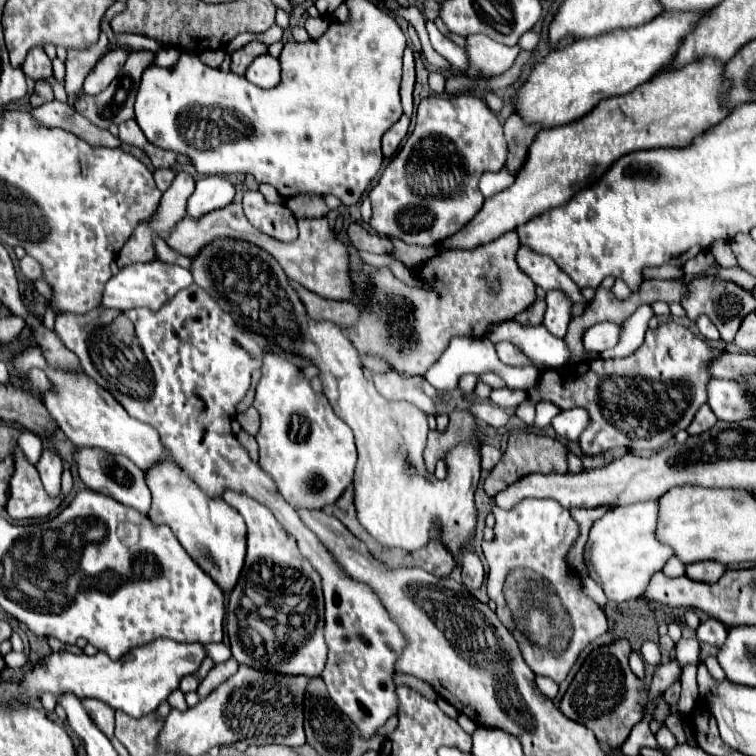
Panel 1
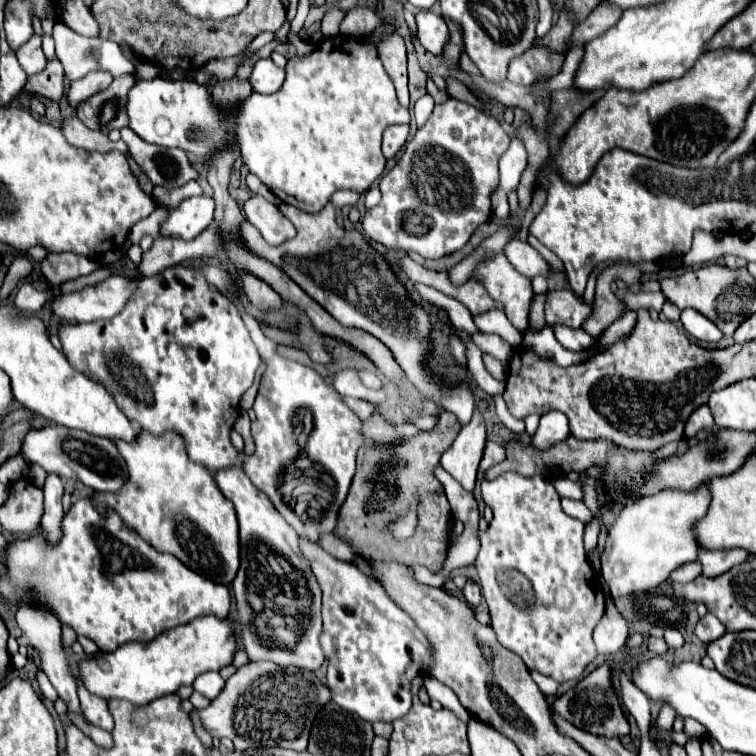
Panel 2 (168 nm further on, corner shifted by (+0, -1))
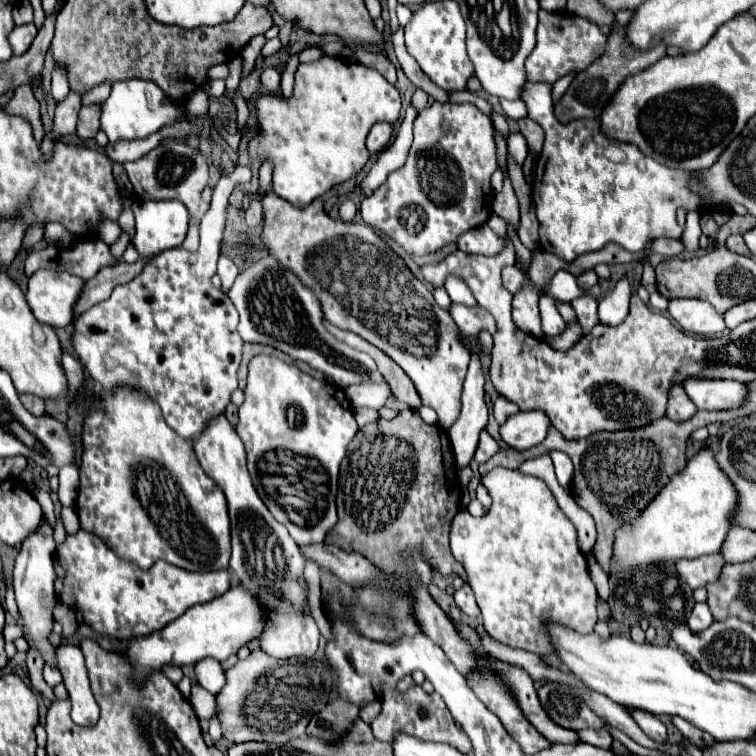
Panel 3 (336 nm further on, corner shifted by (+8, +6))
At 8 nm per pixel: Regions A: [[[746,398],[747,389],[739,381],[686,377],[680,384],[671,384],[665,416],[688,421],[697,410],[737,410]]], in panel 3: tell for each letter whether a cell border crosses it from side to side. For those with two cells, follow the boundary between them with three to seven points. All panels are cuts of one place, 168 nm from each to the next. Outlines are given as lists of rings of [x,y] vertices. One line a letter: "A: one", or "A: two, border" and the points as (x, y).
A: two, border (679, 384), (682, 386), (686, 396), (698, 409)

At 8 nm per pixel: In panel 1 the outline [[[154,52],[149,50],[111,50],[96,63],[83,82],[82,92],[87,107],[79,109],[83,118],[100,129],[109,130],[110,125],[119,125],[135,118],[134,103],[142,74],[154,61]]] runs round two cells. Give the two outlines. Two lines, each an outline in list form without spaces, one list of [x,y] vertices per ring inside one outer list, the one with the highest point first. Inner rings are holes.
[[[111,50],[96,63],[83,82],[82,92],[86,95],[97,95],[111,84],[128,57],[127,50]]]
[[[132,50],[125,61],[123,68],[120,69],[115,79],[111,81],[111,84],[109,84],[105,90],[93,96],[83,95],[83,99],[85,99],[85,103],[87,103],[87,107],[79,109],[83,118],[88,119],[100,129],[107,130],[109,130],[110,125],[119,125],[129,119],[135,118],[134,103],[138,87],[141,82],[143,71],[152,65],[153,59],[154,52],[152,51]]]

